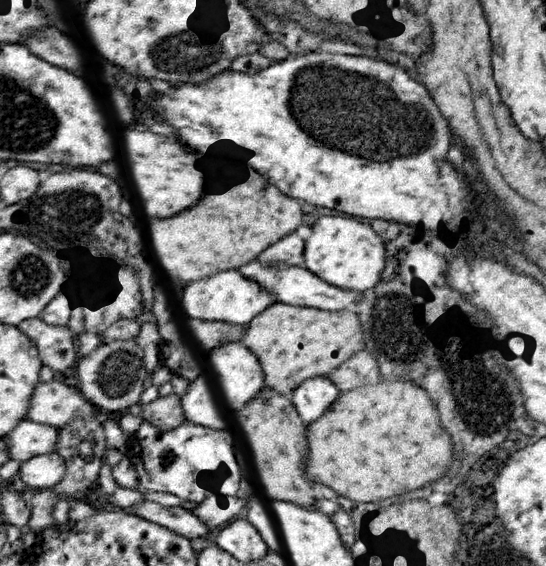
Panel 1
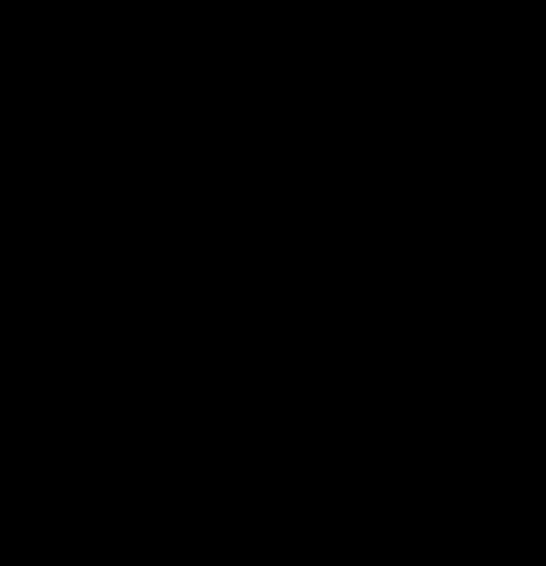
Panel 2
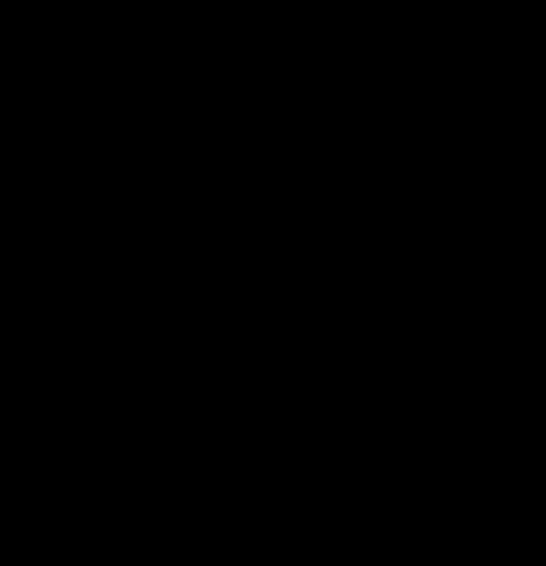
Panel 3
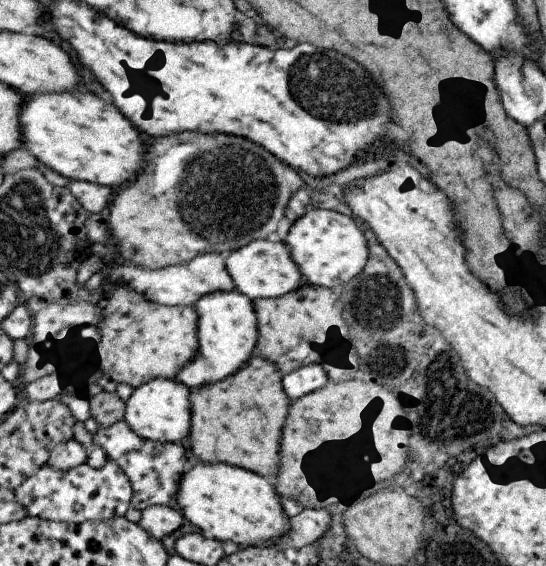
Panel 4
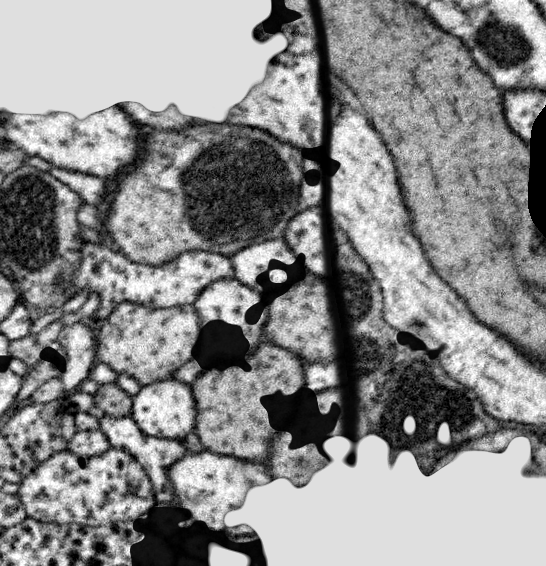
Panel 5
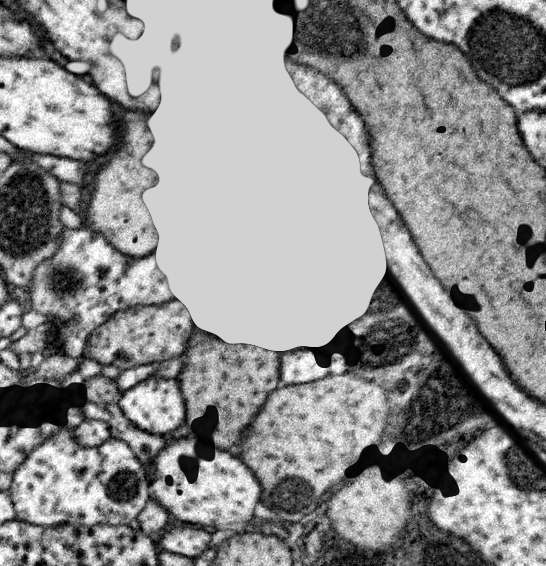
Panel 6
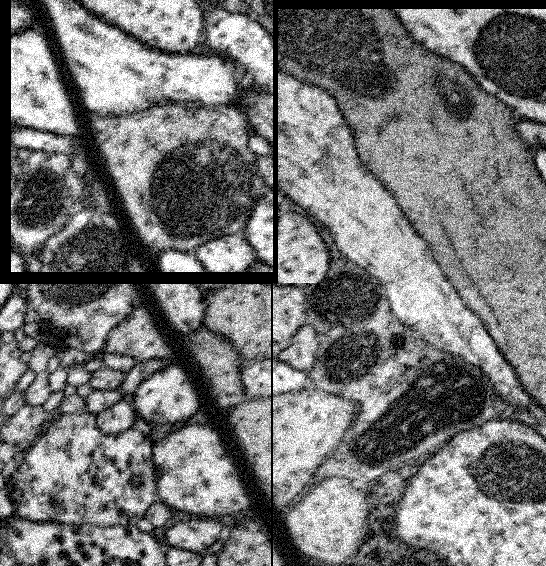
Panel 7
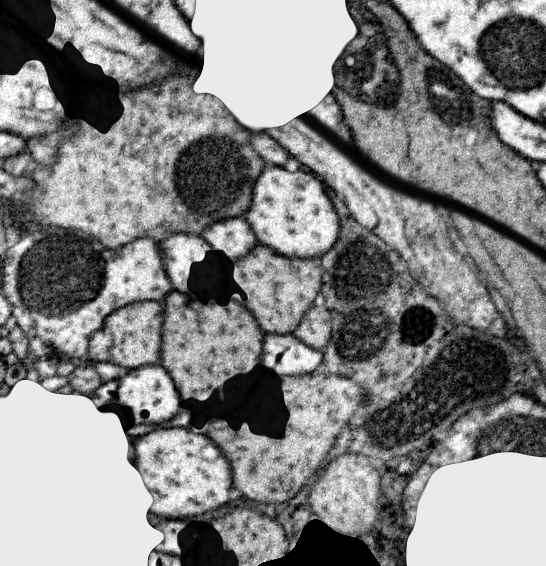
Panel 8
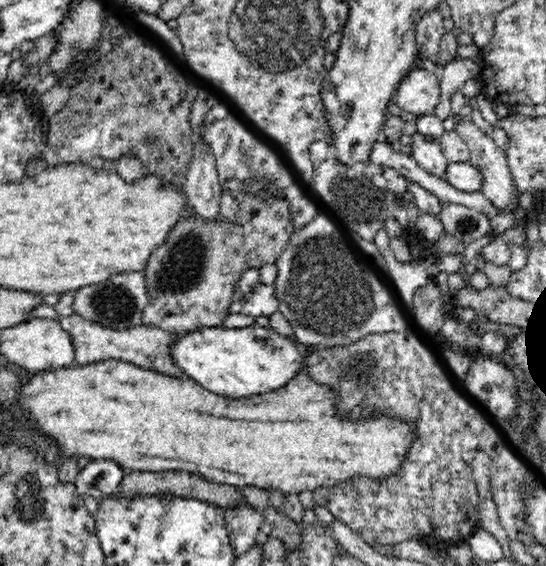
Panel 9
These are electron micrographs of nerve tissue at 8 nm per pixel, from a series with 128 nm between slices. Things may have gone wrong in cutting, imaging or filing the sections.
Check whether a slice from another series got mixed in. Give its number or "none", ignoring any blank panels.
9

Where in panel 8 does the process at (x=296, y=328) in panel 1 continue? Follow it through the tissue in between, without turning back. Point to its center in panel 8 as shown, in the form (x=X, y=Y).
(x=279, y=291)

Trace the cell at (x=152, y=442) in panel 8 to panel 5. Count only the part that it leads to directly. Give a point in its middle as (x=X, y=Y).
(x=225, y=495)

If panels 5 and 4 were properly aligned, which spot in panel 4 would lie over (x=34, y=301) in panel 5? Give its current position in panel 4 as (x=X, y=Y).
(x=25, y=302)

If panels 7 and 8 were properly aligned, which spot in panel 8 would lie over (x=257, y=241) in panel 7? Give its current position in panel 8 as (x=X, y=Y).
(x=269, y=230)

